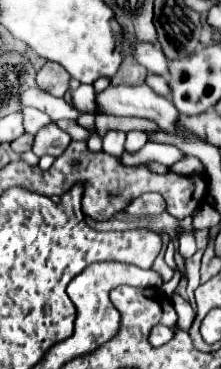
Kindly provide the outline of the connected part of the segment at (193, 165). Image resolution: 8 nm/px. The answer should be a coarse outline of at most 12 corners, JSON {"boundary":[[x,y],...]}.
{"boundary":[[184,156],[170,170],[188,176],[204,166],[194,156]]}

